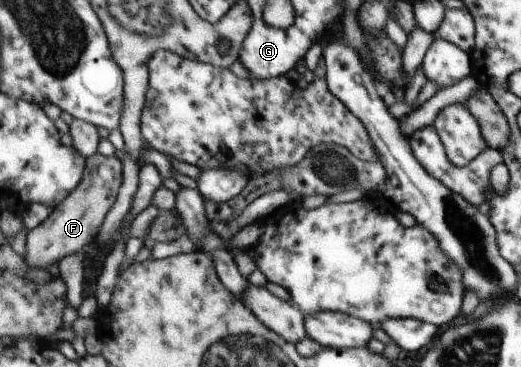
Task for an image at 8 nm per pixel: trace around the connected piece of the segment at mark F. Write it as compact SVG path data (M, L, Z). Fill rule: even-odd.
M95 153L86 160L85 176L82 184L67 197L61 205L57 205L49 218L37 228L27 234L25 260L28 266L46 269L47 266L59 262L61 258L69 254L77 254L90 246L102 232L103 223L111 207L118 200L119 191L124 181L124 164L122 159L113 156L105 156L103 153ZM101 166L109 166L114 172L111 180L104 180L99 174Z

